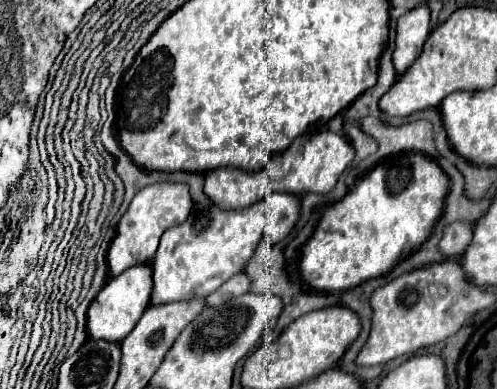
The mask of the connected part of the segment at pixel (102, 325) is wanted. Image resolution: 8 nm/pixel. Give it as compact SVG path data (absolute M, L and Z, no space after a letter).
M136 264L124 270L120 276L110 278L88 308L86 314L88 334L96 340L100 338L108 342L124 340L124 336L128 336L128 332L132 332L132 328L136 326L136 320L140 320L144 310L150 306L150 294L152 294L152 270L146 264L144 266Z

